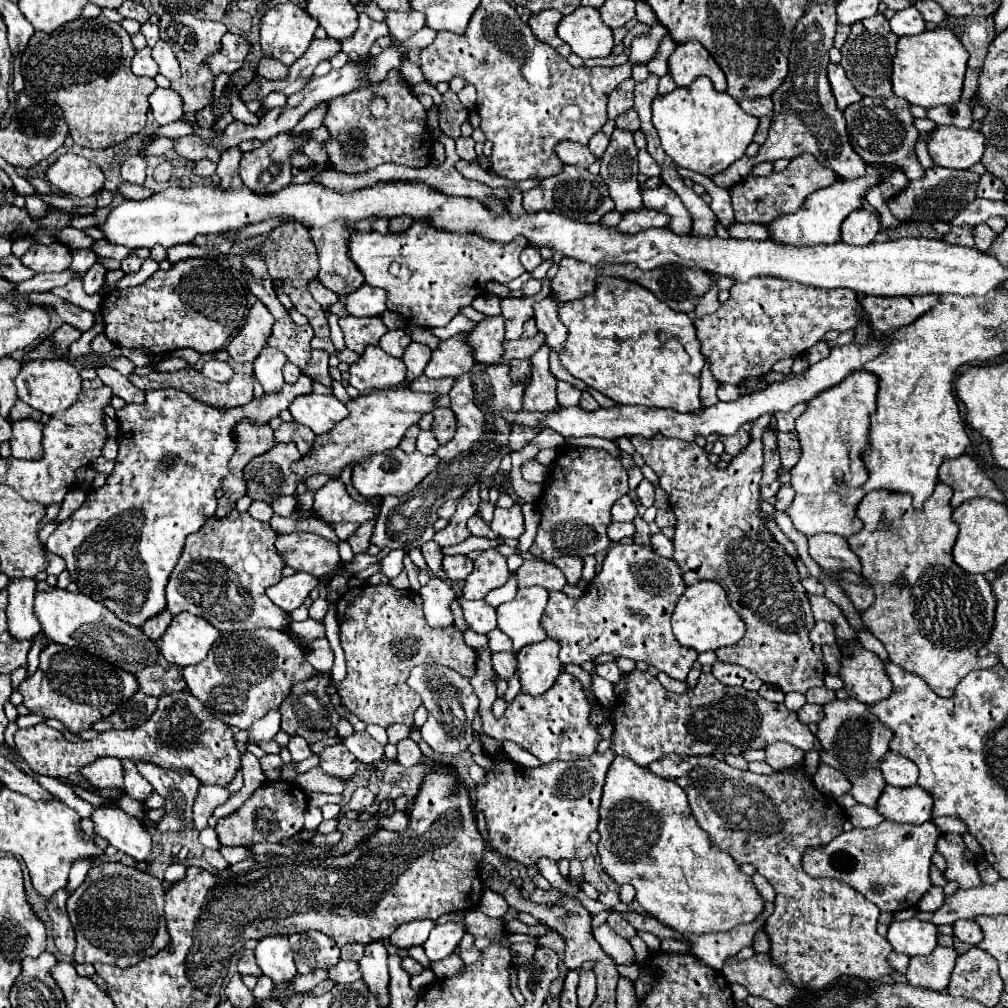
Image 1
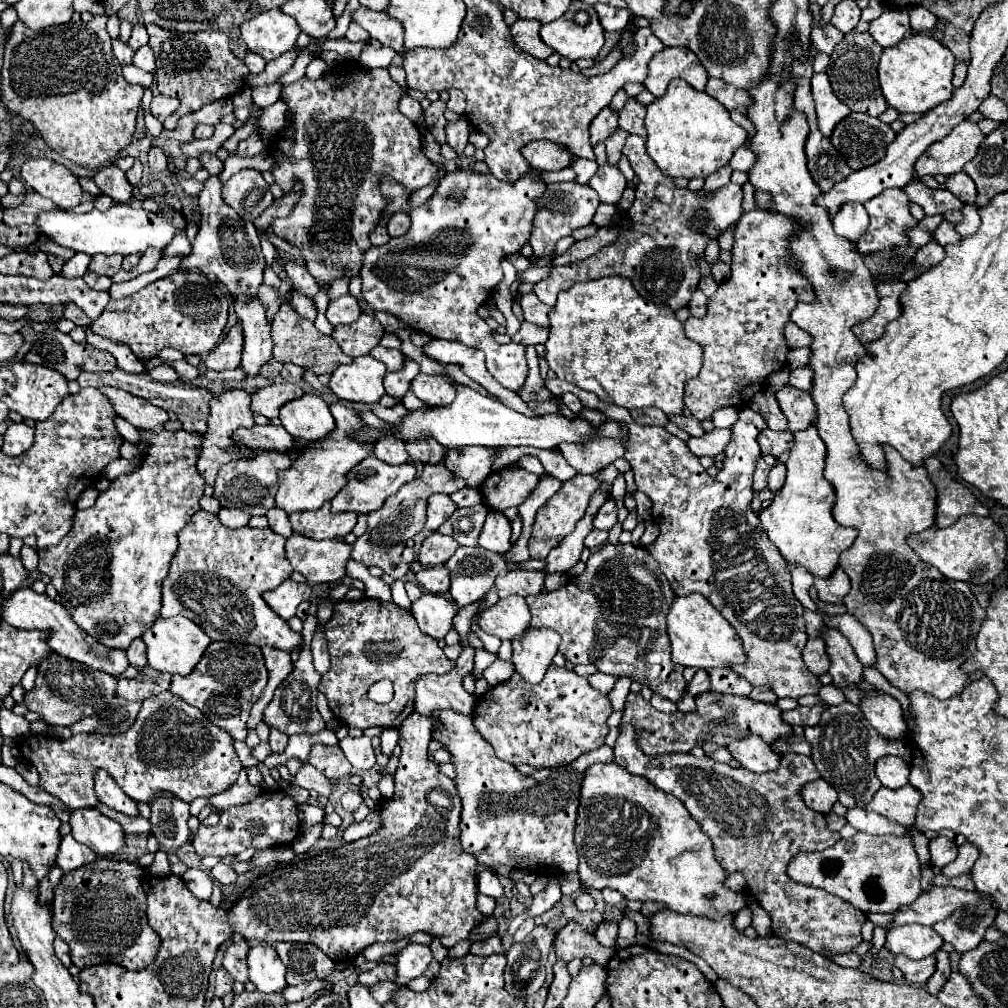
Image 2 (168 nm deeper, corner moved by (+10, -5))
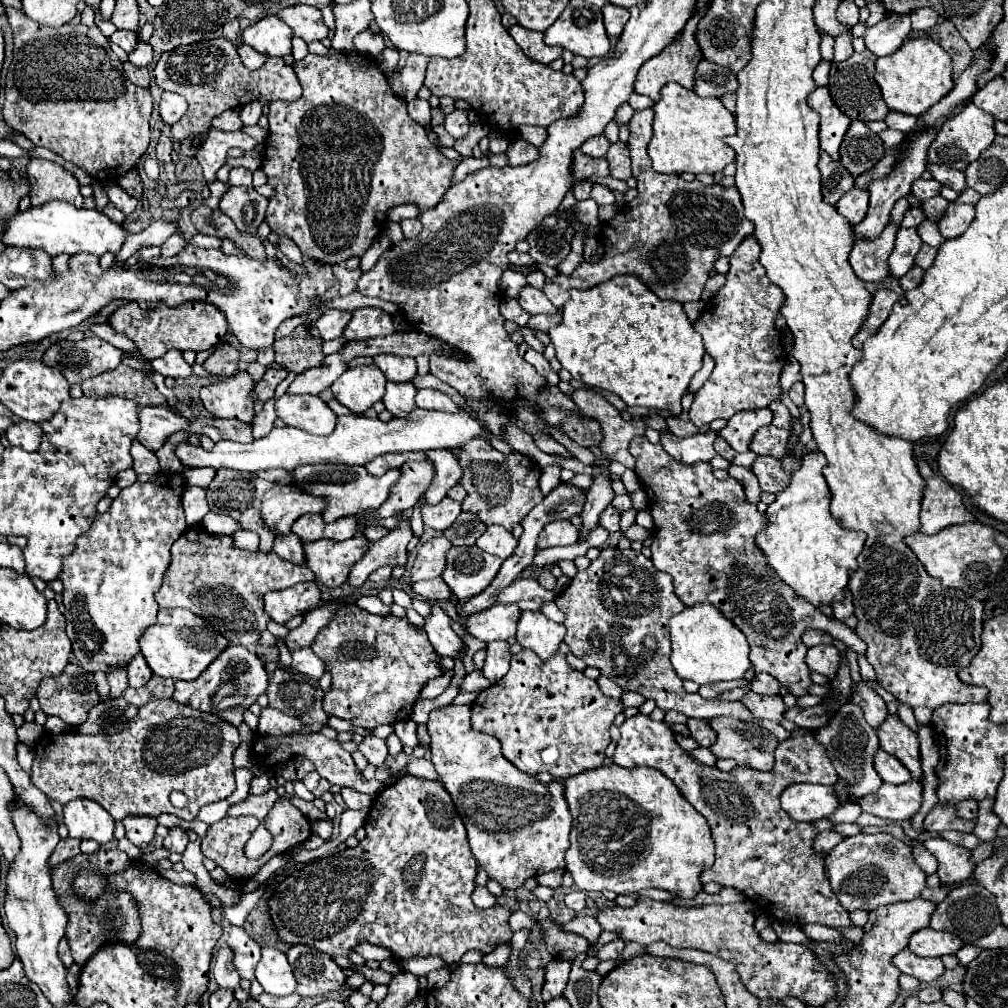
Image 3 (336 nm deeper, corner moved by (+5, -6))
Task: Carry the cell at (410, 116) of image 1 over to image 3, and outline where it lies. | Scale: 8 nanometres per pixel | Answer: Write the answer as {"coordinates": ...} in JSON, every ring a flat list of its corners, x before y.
{"coordinates":[[335,52,333,54,325,54,325,56,317,56,317,54,307,54,303,60,293,64,297,78,303,86,303,94,299,100,295,102,287,102,287,100,277,100,269,106,269,136,265,140,265,152,263,152,263,172,269,178,269,184,275,186,275,196,269,198,269,206,267,206,267,216,265,222,269,224,271,232,279,234,279,236,289,236,291,240,295,240,295,244,301,248,301,252,317,262,323,264,343,264,345,260,357,256,361,258,369,246,373,244,373,240,377,238,377,234,381,234,381,230,385,228,385,214,389,208,399,206,399,204,407,204,413,202,419,208,419,214,425,212,429,208,437,205,437,202,443,198,443,194,447,192,447,188,451,186,451,178,453,172,457,168,459,162,453,162,449,158,445,158,435,146,433,142,427,138,427,132,423,126,419,126,409,114,407,114,407,106,405,102,393,94,393,90,389,88,387,78,381,74,381,70,377,68,375,60,357,52,349,52,349,54,341,54]]}

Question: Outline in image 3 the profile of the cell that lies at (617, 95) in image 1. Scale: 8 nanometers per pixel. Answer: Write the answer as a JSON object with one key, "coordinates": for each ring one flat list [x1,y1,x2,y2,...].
{"coordinates":[[599,134,599,136,589,138,589,140,581,146,581,150,583,150,587,156,593,156,593,158,605,158,609,146,611,146,611,142,607,140,607,136,605,136,605,134]]}

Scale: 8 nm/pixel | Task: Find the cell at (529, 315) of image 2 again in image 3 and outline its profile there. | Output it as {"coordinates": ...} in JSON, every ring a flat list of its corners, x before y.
{"coordinates":[[525,286,519,296,519,304,529,314,555,314,559,312,541,290,535,290,531,286]]}

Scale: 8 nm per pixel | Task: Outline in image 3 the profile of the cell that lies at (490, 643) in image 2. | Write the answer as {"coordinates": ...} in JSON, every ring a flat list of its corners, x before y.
{"coordinates":[[493,642,487,644,487,660,483,666,483,674,495,684,509,672,509,642]]}

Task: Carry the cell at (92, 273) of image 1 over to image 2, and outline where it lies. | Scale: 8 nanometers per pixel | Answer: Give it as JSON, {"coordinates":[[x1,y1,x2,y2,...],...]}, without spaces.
{"coordinates":[[94,255,90,263,90,271,94,273,108,273,110,277,120,271,122,265,122,255]]}

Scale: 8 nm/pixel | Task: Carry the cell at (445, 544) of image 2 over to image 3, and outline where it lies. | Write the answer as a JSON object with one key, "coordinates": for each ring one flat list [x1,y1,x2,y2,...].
{"coordinates":[[437,536,427,540,419,552,417,558,413,562,413,570,411,570,411,580,431,580,443,574,445,564,447,564,447,550,453,544,449,544,449,540,445,540,445,536]]}

